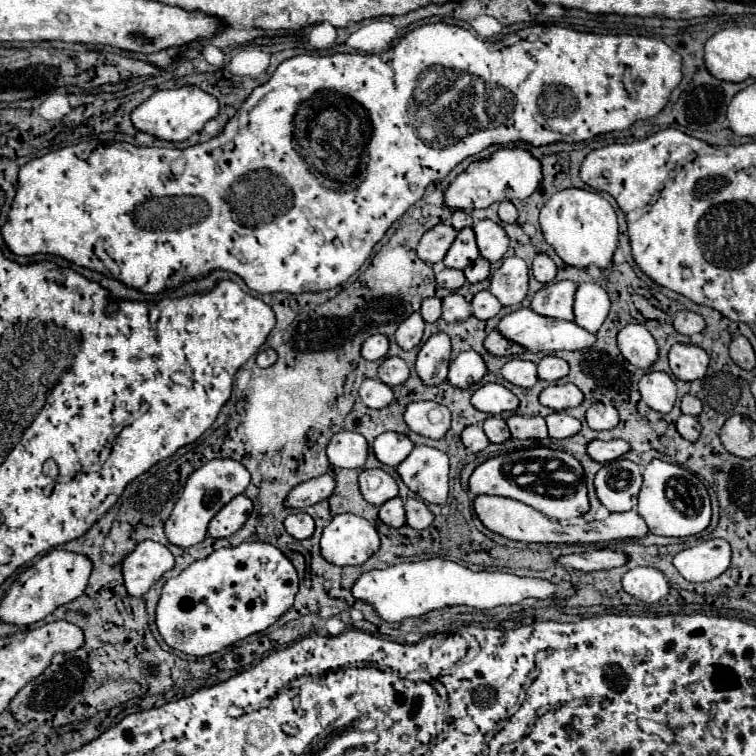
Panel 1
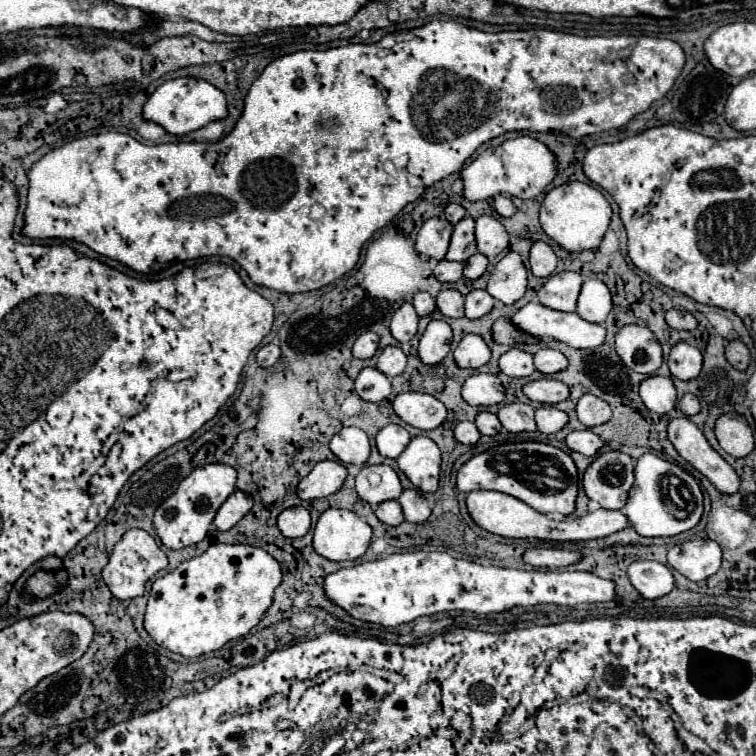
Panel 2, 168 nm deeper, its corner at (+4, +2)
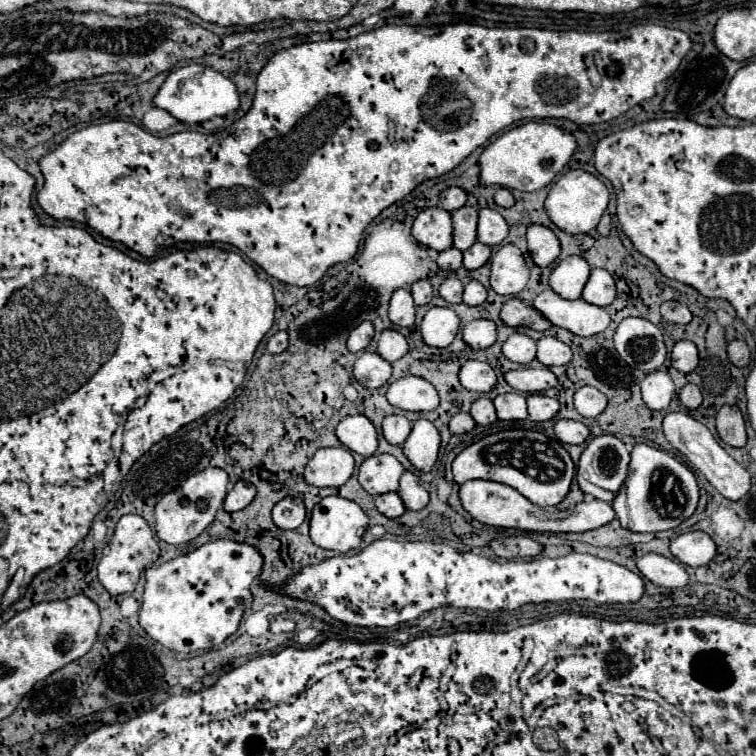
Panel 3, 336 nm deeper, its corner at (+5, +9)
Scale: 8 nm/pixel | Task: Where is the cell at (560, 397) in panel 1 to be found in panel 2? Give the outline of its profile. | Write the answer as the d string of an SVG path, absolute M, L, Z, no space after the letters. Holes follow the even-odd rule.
M542 378L542 380L532 380L528 384L524 384L522 392L534 400L534 402L542 402L542 404L556 404L562 402L570 396L570 390L566 388L566 384L552 380L552 378Z

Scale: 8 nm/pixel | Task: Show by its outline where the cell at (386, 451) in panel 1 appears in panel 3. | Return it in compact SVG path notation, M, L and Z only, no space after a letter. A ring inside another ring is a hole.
M387 415L383 419L383 437L391 443L391 445L403 445L403 441L409 437L411 433L411 423L407 421L407 417L403 415Z

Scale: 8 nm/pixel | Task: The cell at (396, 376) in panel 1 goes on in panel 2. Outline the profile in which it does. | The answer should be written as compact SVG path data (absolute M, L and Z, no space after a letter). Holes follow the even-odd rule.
M386 346L378 356L376 368L380 372L384 372L386 376L390 376L390 378L398 376L406 368L406 354L398 346Z

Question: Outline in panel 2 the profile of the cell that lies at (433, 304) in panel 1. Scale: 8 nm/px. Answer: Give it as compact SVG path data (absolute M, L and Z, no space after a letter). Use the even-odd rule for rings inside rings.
M416 292L412 304L414 304L418 316L430 316L434 312L434 308L436 308L436 302L428 292Z

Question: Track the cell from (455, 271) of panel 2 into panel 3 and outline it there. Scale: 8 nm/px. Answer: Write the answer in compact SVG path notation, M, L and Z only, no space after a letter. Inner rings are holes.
M455 247L441 251L439 257L437 257L437 265L439 265L441 269L445 269L445 271L455 271L455 269L459 269L459 267L461 267L461 261L463 261L463 253L461 253L459 249L455 249Z

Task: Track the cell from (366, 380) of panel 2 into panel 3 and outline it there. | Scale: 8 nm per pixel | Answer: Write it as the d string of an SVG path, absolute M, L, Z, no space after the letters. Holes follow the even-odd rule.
M365 351L355 361L353 375L365 389L379 389L379 387L383 387L389 381L391 365L385 359L381 359L377 353Z

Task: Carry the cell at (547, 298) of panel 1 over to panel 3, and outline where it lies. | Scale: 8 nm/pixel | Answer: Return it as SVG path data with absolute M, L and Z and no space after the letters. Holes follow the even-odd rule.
M567 257L551 271L549 287L565 299L579 299L581 291L589 279L589 265L583 257Z

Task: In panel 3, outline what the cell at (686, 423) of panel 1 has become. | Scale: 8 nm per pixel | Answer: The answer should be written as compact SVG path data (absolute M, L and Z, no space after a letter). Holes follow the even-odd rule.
M675 411L675 413L667 413L665 419L663 419L663 431L665 431L665 437L667 441L679 451L683 453L689 463L699 469L705 479L727 499L731 501L737 501L741 499L749 487L751 487L751 477L749 473L745 471L745 467L741 467L713 437L713 433L699 421L695 421L691 415L687 413L681 413L681 411Z

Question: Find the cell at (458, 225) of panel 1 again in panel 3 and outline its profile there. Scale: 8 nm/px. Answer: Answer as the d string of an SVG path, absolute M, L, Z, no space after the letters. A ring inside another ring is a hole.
M449 187L449 189L445 189L445 191L441 193L441 199L439 199L439 207L443 207L443 209L449 211L449 213L461 209L465 203L467 203L467 195L465 195L465 191L459 189L459 187Z

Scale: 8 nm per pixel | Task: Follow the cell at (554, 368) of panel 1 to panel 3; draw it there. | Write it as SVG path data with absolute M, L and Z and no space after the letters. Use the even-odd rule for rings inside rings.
M543 337L537 341L537 359L547 367L565 365L571 361L571 349L555 337Z

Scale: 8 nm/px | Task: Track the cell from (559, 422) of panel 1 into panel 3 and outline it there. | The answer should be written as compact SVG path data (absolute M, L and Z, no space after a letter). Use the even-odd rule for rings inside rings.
M529 395L527 407L529 407L529 419L539 423L539 421L549 421L557 415L559 401L545 397L545 395Z

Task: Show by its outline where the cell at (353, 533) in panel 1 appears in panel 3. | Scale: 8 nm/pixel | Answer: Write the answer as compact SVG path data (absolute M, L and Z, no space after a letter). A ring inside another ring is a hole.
M325 497L311 513L311 539L317 547L347 553L359 547L367 521L368 516L355 501Z

